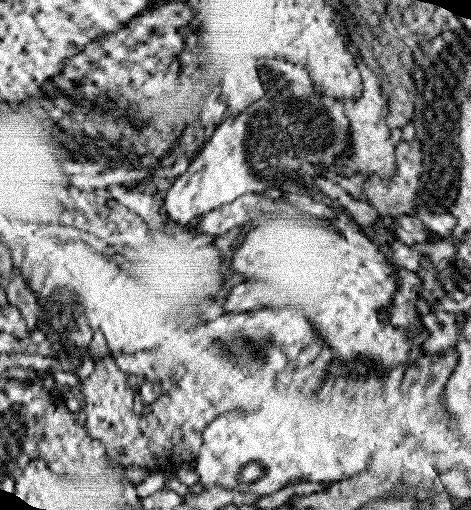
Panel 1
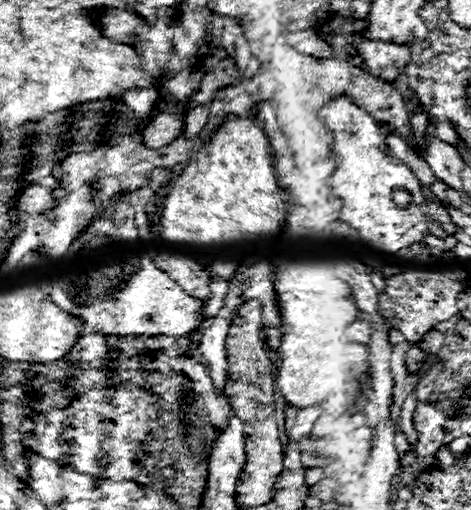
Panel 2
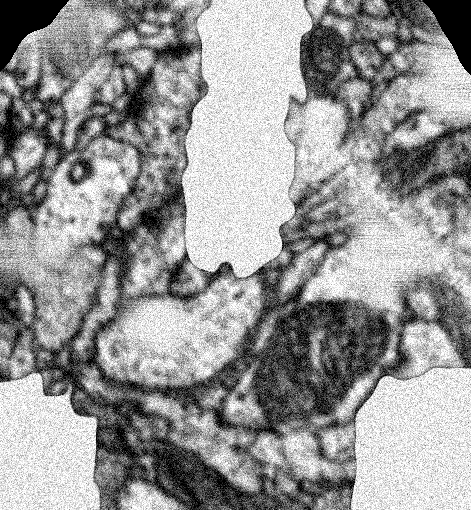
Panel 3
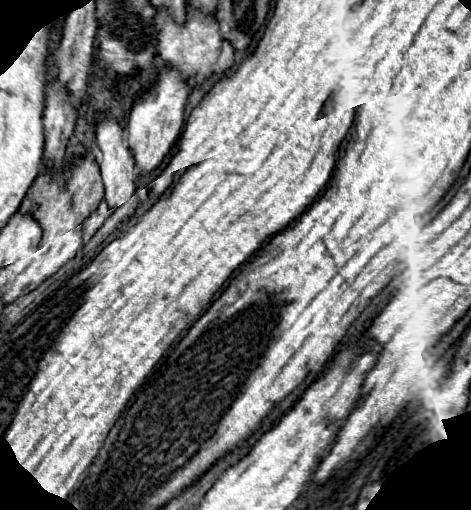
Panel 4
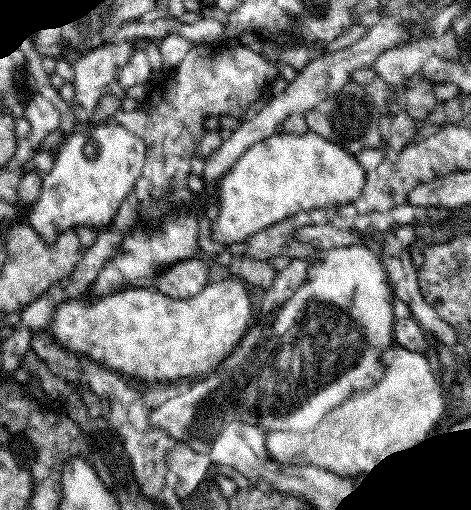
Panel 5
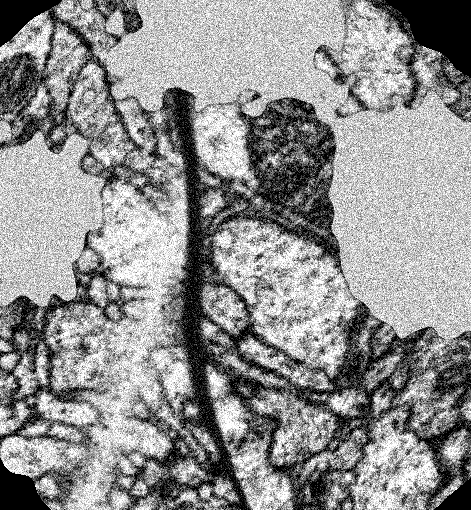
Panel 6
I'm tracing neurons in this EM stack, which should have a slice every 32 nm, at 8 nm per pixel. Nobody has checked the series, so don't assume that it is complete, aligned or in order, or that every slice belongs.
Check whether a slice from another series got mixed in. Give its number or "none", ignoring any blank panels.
4

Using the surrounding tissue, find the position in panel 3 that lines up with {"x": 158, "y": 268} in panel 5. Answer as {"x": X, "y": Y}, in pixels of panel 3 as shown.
{"x": 166, "y": 269}

